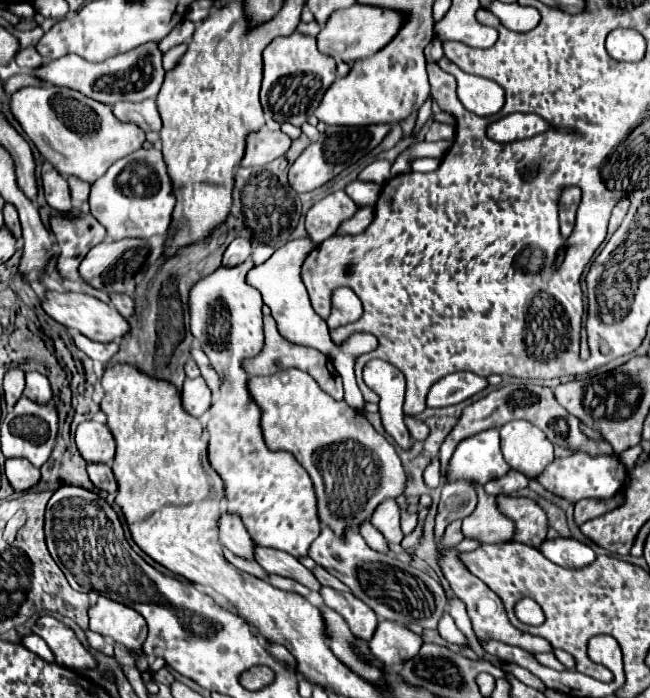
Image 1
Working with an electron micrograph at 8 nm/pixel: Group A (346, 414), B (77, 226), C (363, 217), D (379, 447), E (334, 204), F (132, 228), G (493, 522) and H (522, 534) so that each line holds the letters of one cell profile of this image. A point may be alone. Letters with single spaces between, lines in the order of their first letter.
A D
B
C
E
F
G
H

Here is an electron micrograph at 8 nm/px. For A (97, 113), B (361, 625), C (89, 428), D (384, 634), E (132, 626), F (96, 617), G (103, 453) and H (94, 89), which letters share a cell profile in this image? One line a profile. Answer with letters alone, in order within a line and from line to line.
A
B
C G
D
E F
H

